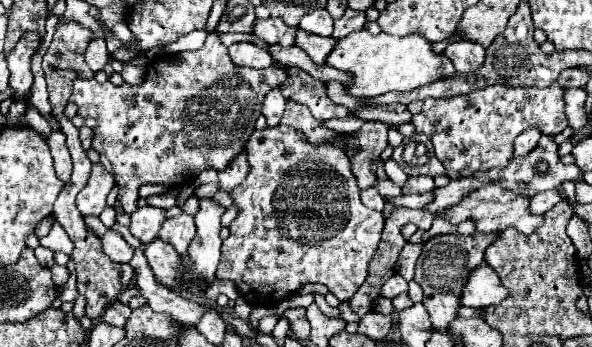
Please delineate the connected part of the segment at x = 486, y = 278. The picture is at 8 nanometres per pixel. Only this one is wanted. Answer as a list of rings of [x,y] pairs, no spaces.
[[[485,262],[469,274],[469,282],[465,282],[465,290],[461,292],[461,306],[471,308],[487,308],[491,304],[499,304],[507,298],[505,286],[501,286],[499,276]]]

